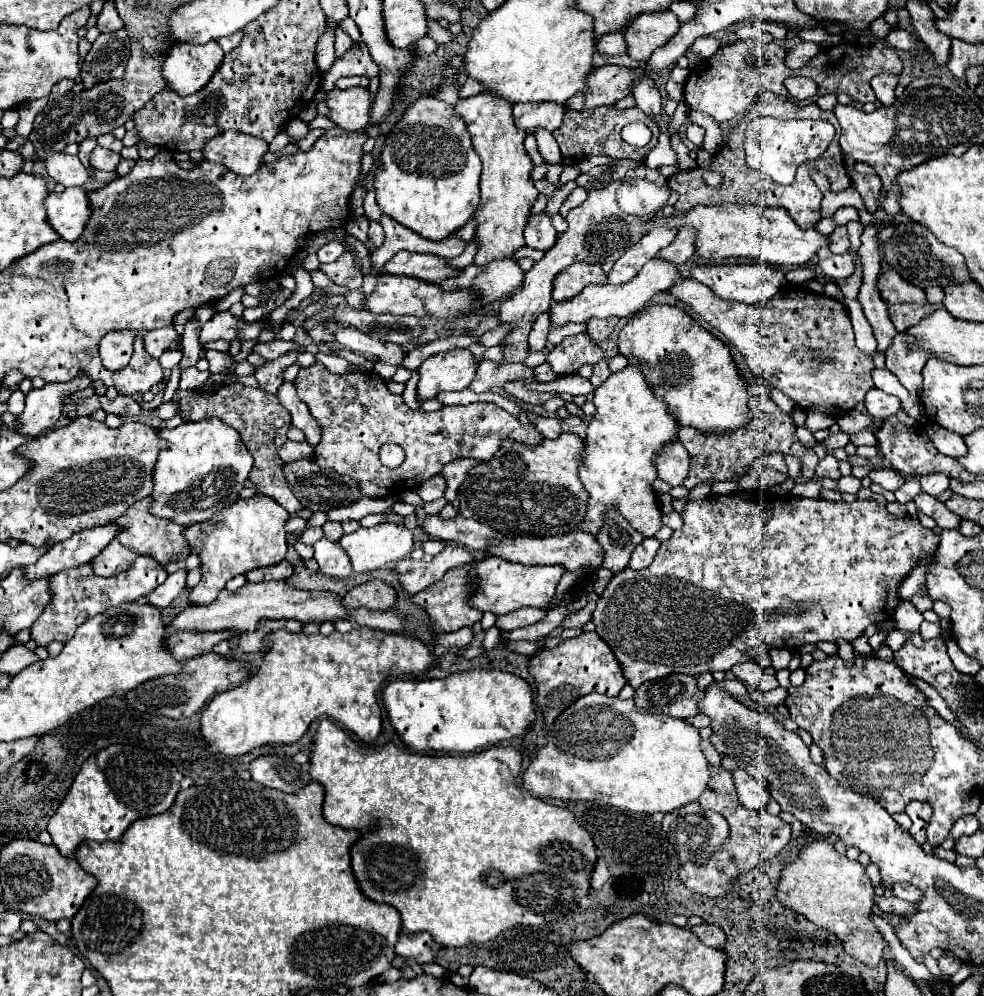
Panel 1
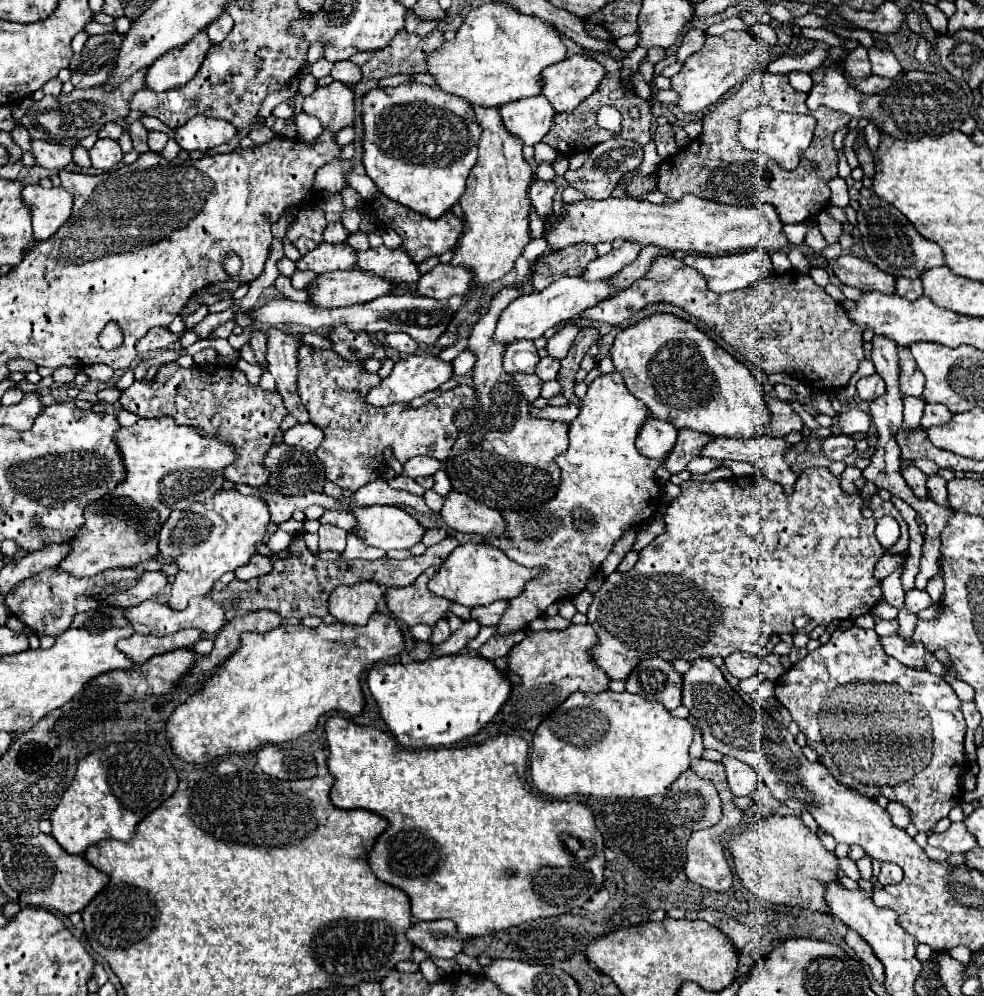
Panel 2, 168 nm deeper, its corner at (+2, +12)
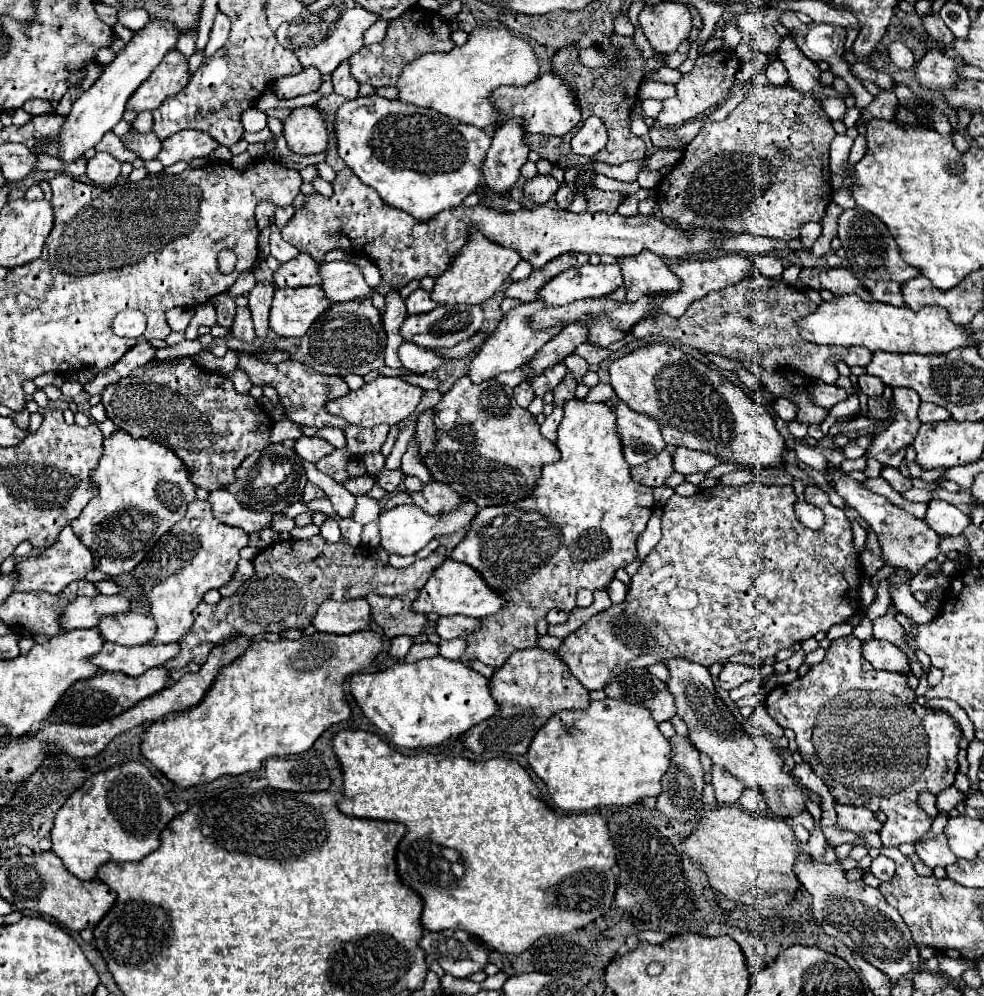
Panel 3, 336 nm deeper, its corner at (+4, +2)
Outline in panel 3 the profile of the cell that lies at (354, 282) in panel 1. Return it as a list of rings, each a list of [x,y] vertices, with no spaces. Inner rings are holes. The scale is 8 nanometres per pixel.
[[[300,254],[294,260],[282,264],[278,272],[274,272],[274,282],[280,288],[300,288],[320,284],[320,264],[316,264],[312,256]]]

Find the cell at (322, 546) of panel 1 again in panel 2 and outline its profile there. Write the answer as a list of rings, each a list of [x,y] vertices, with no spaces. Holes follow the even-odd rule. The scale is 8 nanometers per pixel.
[[[324,524],[324,526],[320,526],[318,536],[320,536],[320,550],[338,550],[338,552],[342,552],[346,548],[348,532],[344,532],[338,526]]]

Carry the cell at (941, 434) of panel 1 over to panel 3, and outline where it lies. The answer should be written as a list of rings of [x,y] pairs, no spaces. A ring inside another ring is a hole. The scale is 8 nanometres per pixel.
[[[922,402],[920,410],[918,410],[918,418],[922,424],[936,424],[936,422],[944,422],[950,418],[950,412],[946,408],[940,408],[936,404],[930,402]]]

